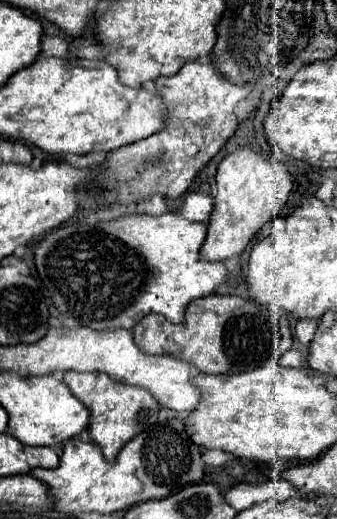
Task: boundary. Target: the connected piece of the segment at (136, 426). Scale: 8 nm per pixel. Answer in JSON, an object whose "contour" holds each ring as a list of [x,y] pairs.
{"contour":[[[66,371],[64,383],[88,407],[88,411],[90,411],[88,435],[102,449],[102,455],[108,461],[116,459],[120,449],[130,439],[134,439],[140,431],[144,431],[148,425],[156,423],[160,405],[148,391],[144,391],[140,387],[112,381],[106,373],[78,373],[78,371]]]}

